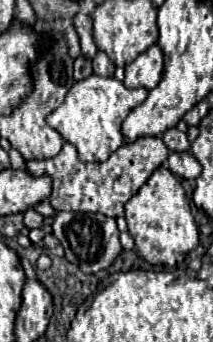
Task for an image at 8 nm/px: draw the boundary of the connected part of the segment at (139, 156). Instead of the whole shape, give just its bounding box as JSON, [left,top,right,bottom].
[25,137,169,217]

